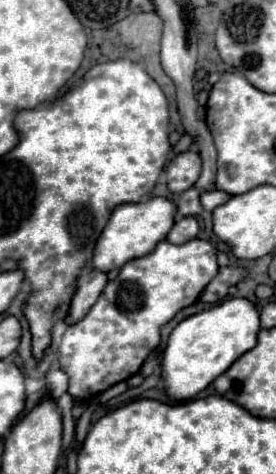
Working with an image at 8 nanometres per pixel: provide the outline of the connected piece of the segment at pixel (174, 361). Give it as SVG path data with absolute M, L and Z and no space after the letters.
M244 297L220 301L214 307L180 321L170 333L162 359L162 377L170 399L186 401L204 391L222 371L226 371L226 367L230 367L230 363L234 363L234 359L258 343L258 331L260 311Z

